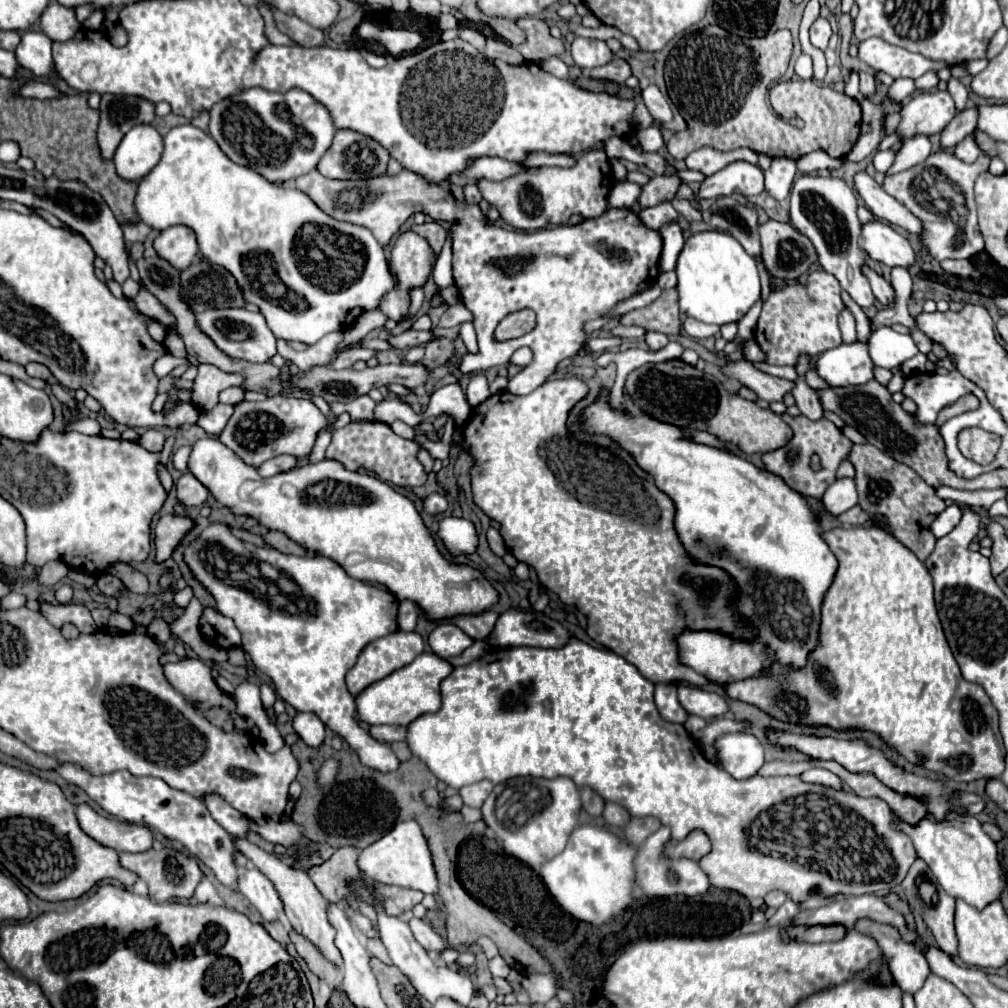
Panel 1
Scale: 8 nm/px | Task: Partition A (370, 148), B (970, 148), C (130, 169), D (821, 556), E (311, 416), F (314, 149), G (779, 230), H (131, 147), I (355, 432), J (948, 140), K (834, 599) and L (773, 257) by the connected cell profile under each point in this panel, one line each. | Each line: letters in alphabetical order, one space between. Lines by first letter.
A
B
C H
D
E
F
G L
I
J
K

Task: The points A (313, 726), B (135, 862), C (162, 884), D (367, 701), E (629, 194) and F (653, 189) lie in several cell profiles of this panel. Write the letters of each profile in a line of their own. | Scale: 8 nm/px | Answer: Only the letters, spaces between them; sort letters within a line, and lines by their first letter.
A
B C
D
E
F

